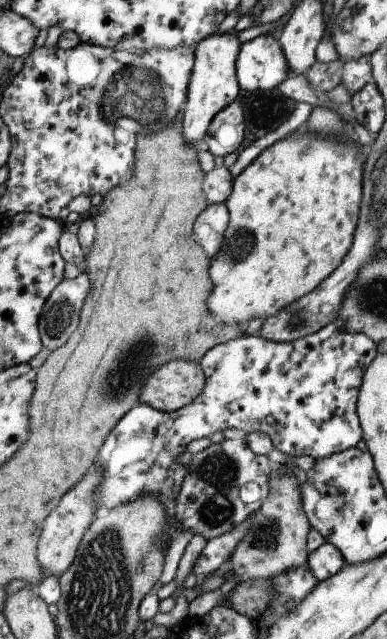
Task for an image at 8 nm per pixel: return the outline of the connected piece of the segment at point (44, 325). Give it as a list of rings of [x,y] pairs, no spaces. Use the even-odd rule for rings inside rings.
[[[82,269],[73,280],[63,277],[45,299],[37,326],[41,344],[49,354],[63,346],[77,328],[79,310],[89,286],[87,273]]]

